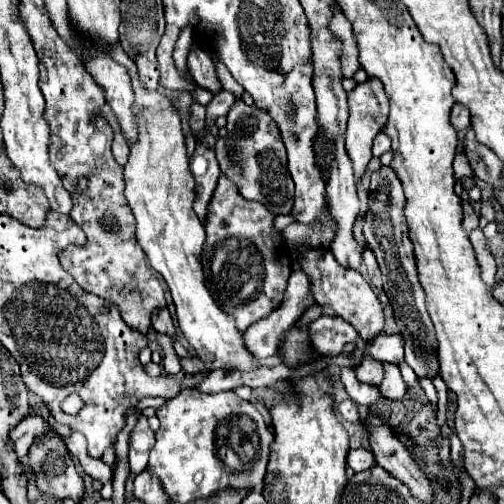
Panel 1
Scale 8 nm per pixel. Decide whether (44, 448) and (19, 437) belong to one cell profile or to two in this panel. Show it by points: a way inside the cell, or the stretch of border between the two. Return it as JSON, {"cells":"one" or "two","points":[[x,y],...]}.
{"cells":"two","points":[[28,455],[29,449],[34,445],[34,442],[38,440],[38,438],[43,438],[44,436],[47,436],[52,432]]}

